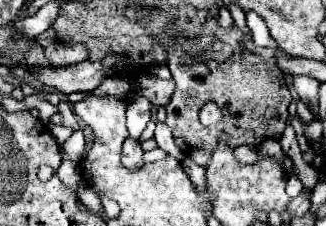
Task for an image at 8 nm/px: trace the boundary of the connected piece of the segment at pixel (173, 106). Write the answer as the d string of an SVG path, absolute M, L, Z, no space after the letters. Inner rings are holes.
M208 17L200 25L196 37L188 37L182 29L176 29L176 25L168 23L166 29L154 37L158 37L162 47L166 47L168 69L176 81L176 91L166 105L166 125L170 127L174 141L184 155L206 167L210 153L218 143L218 129L202 127L198 121L198 113L208 101L222 109L224 125L220 129L230 135L230 145L260 145L272 135L282 135L288 121L288 105L292 103L292 95L286 87L284 73L276 65L274 49L254 45L236 23L232 29L220 27L218 17ZM216 41L228 43L234 49L228 61L218 63L202 57L202 51L208 49L208 43Z

